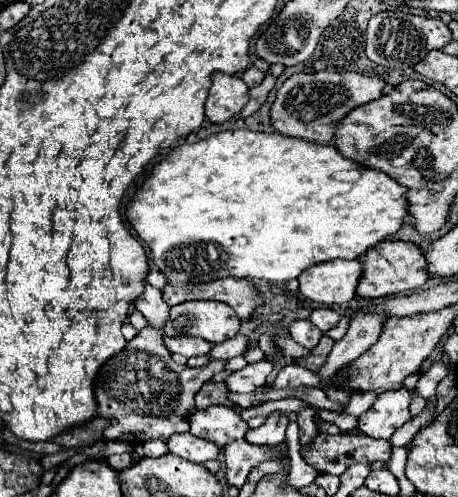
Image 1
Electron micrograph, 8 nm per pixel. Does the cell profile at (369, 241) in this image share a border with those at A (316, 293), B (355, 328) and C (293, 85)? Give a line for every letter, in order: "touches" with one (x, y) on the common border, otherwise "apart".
A: touches (327, 261)
B: apart
C: touches (301, 138)

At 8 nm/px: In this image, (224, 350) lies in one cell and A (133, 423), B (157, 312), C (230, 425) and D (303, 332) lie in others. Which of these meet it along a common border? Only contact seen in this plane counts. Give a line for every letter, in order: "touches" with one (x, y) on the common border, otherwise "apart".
A: touches (218, 359)
B: apart
C: apart
D: apart

